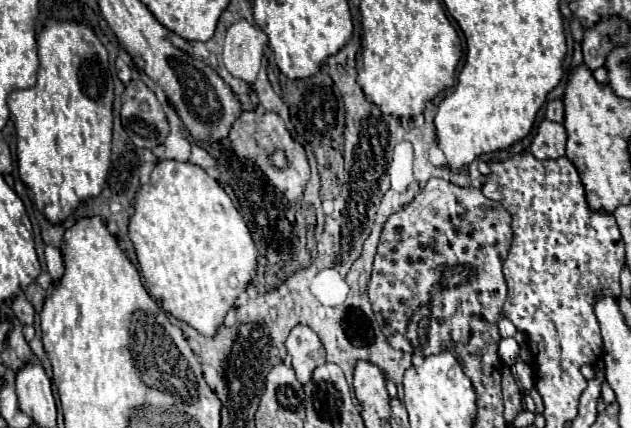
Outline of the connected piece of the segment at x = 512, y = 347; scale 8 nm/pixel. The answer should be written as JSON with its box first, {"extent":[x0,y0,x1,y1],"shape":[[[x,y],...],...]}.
{"extent":[498,337,518,365],"shape":[[[504,337],[500,341],[500,349],[498,349],[498,355],[502,357],[502,361],[506,365],[514,365],[516,357],[518,357],[518,341],[514,337]]]}

